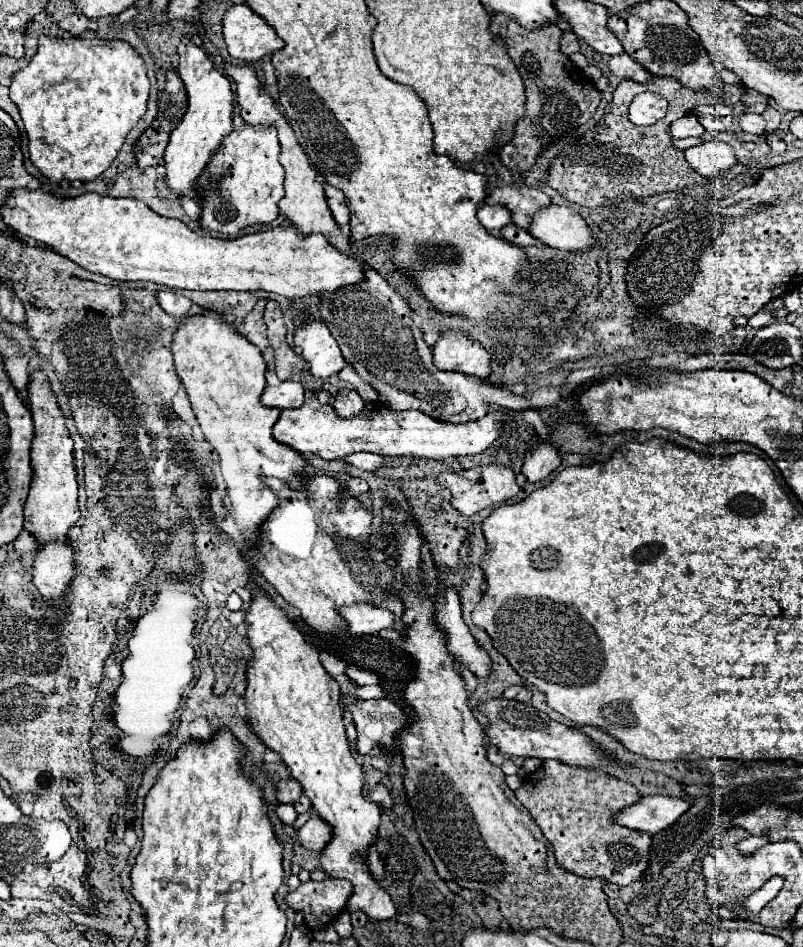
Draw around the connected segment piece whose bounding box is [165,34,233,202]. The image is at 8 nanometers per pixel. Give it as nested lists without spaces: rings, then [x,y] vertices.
[[[185,34],[181,38],[177,54],[179,54],[177,72],[187,92],[187,112],[183,120],[177,124],[177,128],[171,132],[169,146],[165,150],[167,184],[179,196],[191,196],[195,202],[199,202],[199,194],[195,192],[193,182],[209,162],[211,152],[217,150],[217,144],[221,144],[221,140],[233,130],[233,124],[231,124],[233,92],[231,92],[229,78],[221,70],[217,70],[217,66],[213,64],[205,48],[193,44],[191,36]]]

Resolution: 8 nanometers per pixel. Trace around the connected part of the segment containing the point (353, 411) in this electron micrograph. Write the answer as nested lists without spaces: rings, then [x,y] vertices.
[[[343,388],[343,390],[339,390],[339,394],[337,394],[337,398],[335,398],[335,404],[333,404],[333,408],[337,410],[337,414],[343,416],[343,418],[357,416],[357,414],[363,410],[363,406],[365,406],[363,398],[361,398],[359,392],[353,390],[353,388]]]

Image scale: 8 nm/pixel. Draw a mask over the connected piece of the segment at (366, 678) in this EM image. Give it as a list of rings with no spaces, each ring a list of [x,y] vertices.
[[[347,666],[345,674],[359,686],[367,686],[367,684],[379,684],[381,676],[377,676],[375,672],[369,672],[365,668],[357,668],[357,666]]]

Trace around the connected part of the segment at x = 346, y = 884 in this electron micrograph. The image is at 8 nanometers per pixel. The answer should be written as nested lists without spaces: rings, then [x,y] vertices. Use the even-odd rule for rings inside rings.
[[[325,878],[323,882],[305,882],[297,890],[289,892],[285,902],[305,914],[305,924],[311,930],[317,930],[325,924],[331,924],[347,906],[353,886],[349,880]]]

